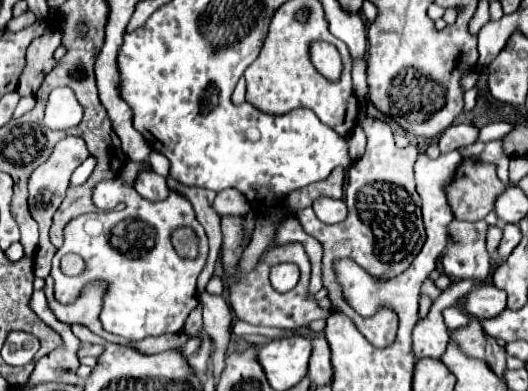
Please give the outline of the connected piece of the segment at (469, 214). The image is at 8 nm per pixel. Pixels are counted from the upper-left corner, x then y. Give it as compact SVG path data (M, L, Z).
M463 161L457 169L453 185L449 185L449 203L455 219L481 221L501 193L505 193L505 183L499 181L495 167L481 161Z

